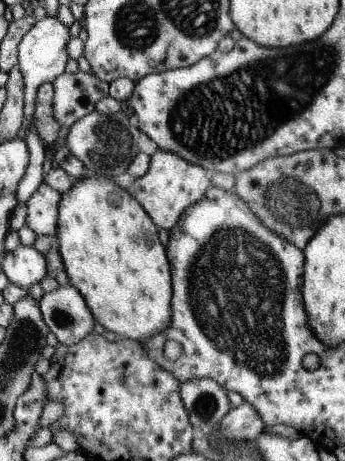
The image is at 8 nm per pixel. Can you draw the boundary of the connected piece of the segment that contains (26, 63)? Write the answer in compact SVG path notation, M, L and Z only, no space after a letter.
M46 16L36 22L18 44L17 65L24 76L24 109L22 109L24 121L21 130L16 135L24 141L30 123L33 122L38 88L43 83L53 82L59 75L65 73L65 67L69 60L67 52L67 45L71 38L69 29L70 26L64 25L56 16Z

